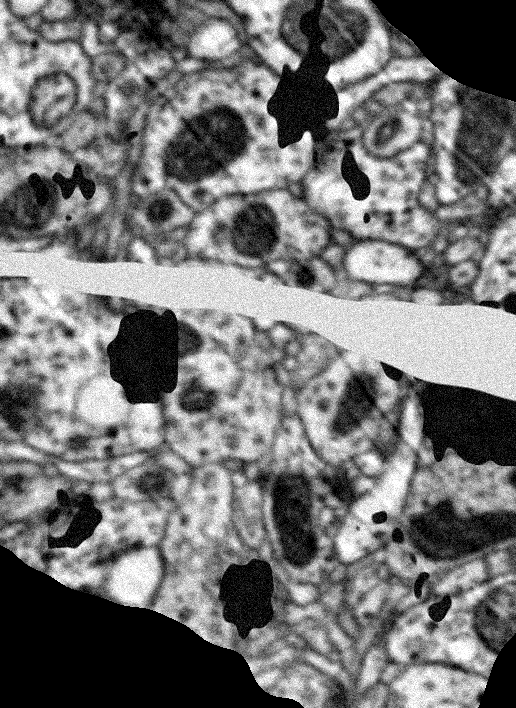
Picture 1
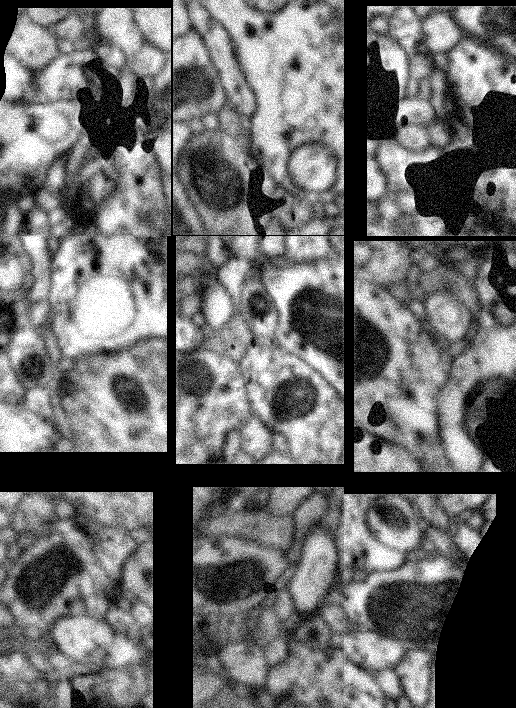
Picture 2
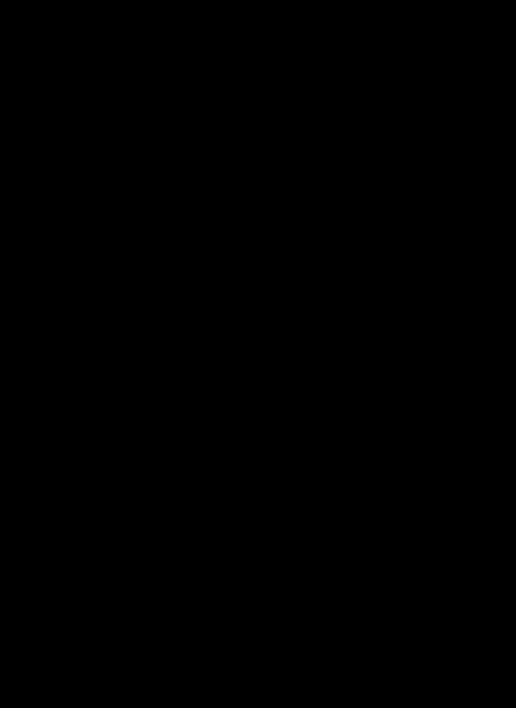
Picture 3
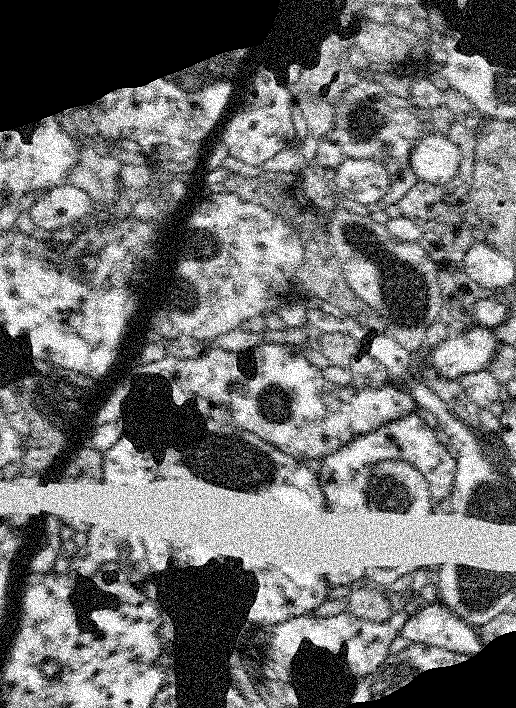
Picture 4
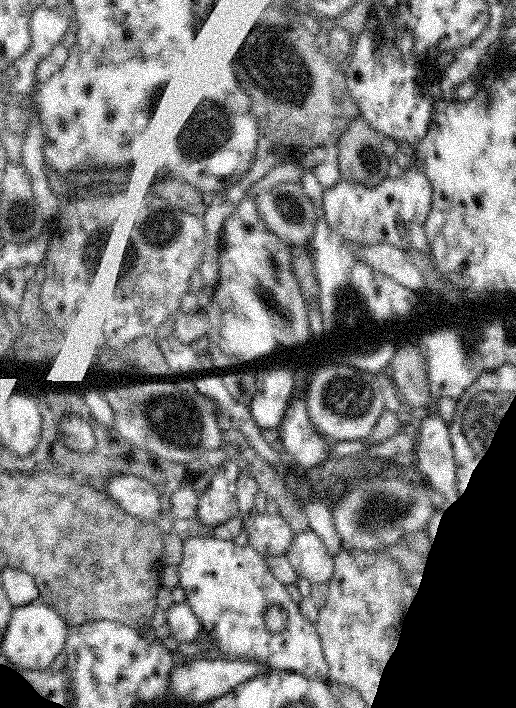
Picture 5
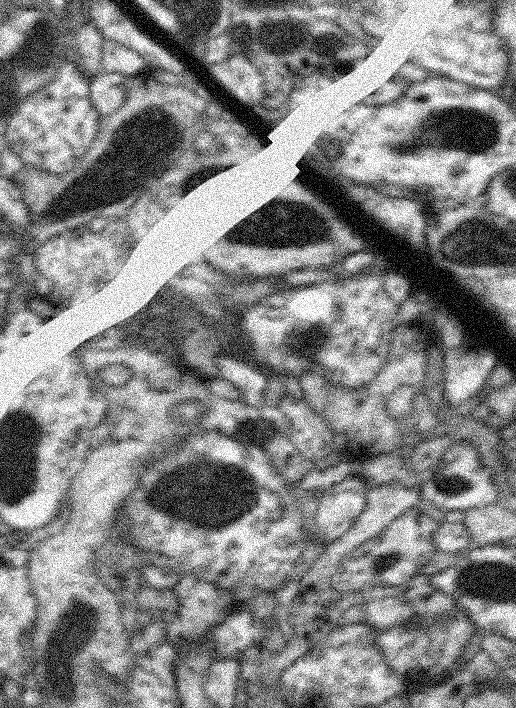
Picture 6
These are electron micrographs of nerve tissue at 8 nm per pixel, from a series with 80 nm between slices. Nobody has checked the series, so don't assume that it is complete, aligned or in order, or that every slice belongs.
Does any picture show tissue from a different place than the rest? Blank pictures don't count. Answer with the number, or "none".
6

